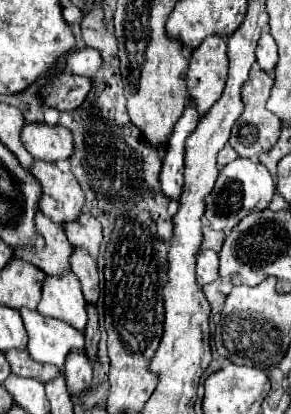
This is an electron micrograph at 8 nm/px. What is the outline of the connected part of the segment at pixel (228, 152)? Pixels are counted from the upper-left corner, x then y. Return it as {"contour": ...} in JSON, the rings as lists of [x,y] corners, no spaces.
{"contour":[[[225,145],[223,149],[221,149],[221,153],[219,153],[219,159],[217,159],[217,165],[219,165],[219,169],[223,169],[227,163],[231,163],[231,161],[235,161],[239,155],[237,155],[237,151],[231,147],[231,145]]]}

